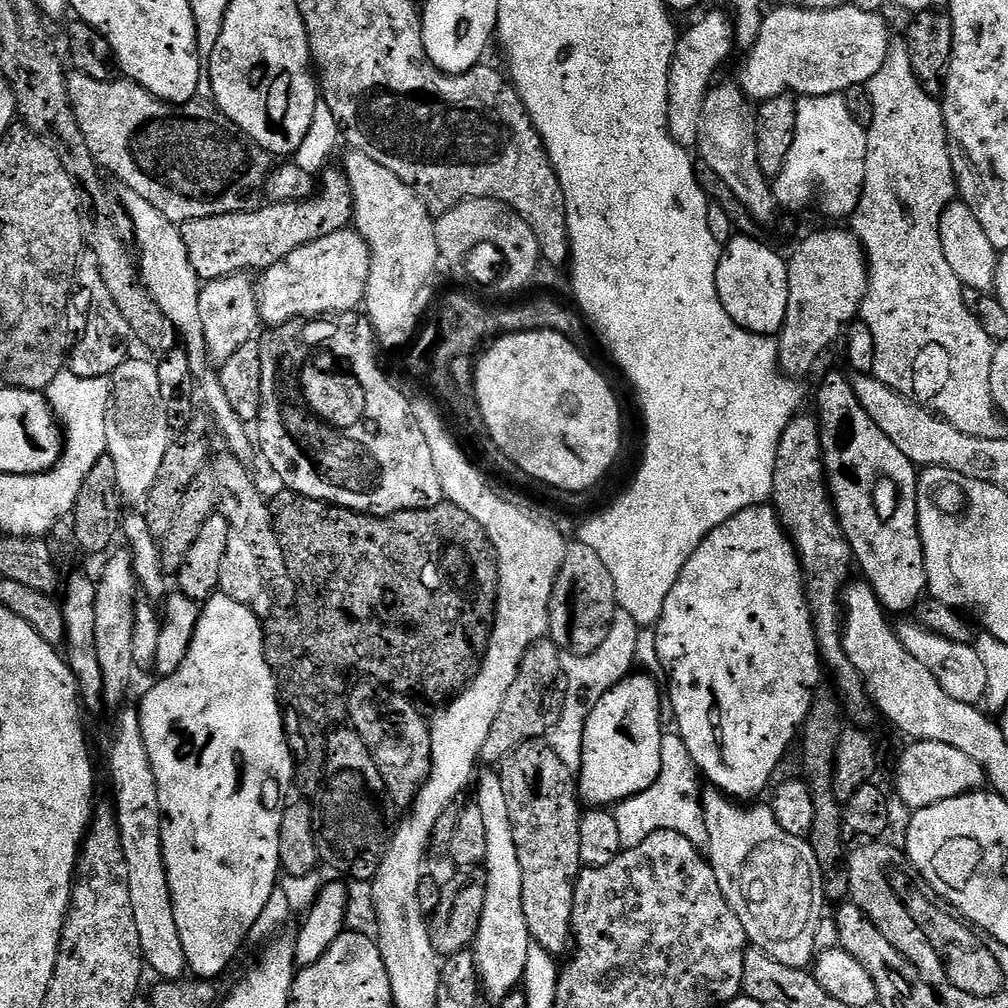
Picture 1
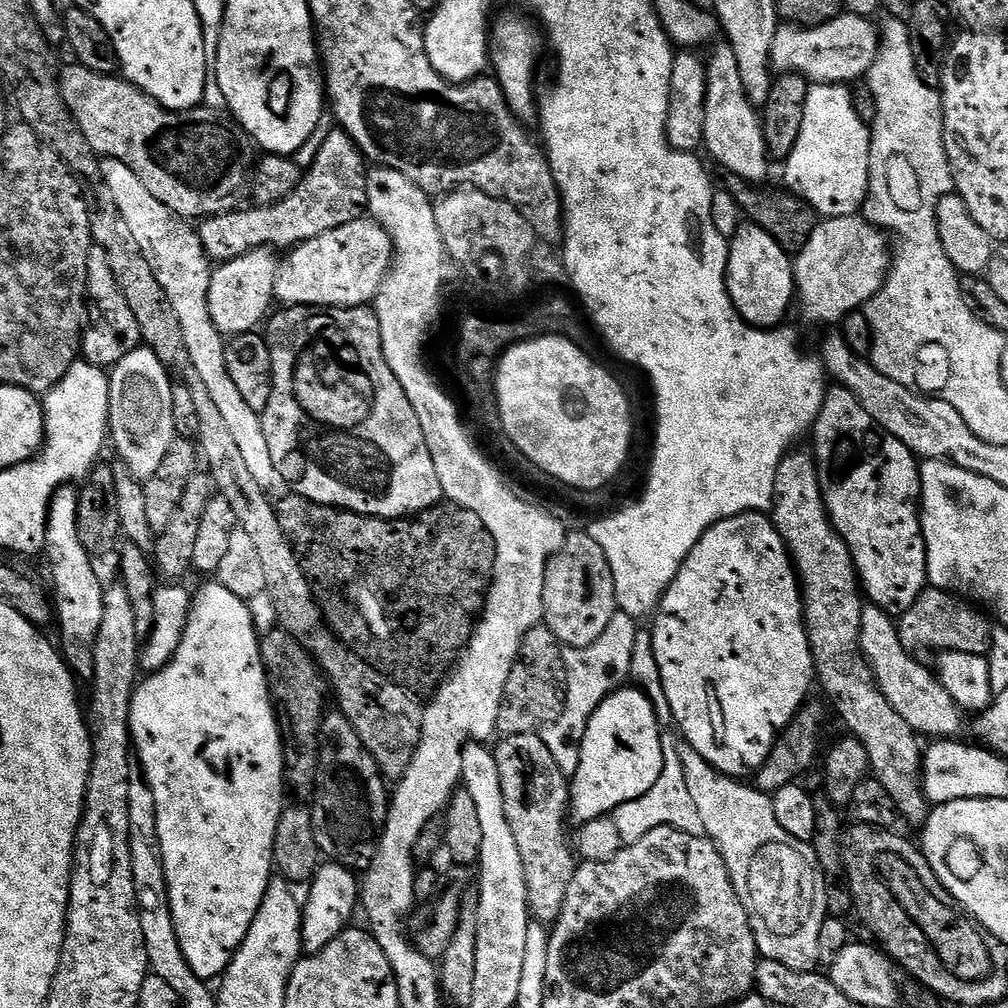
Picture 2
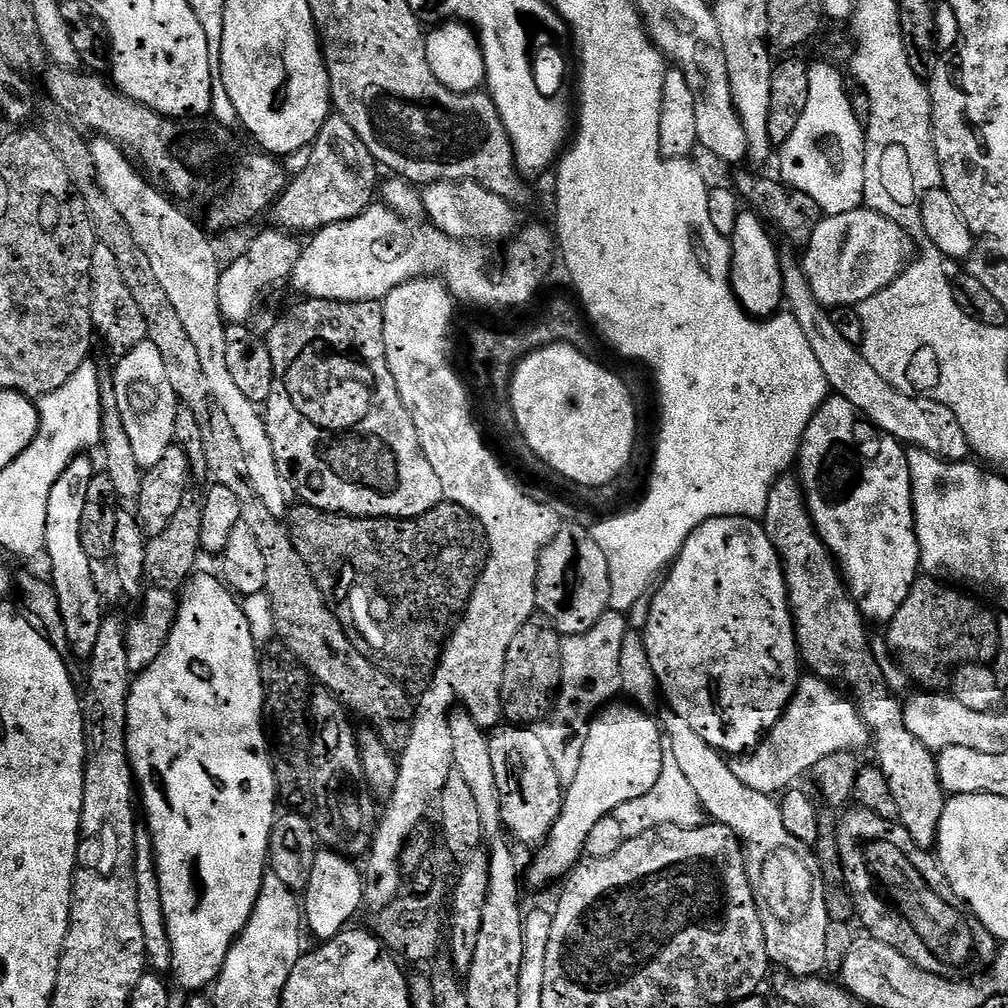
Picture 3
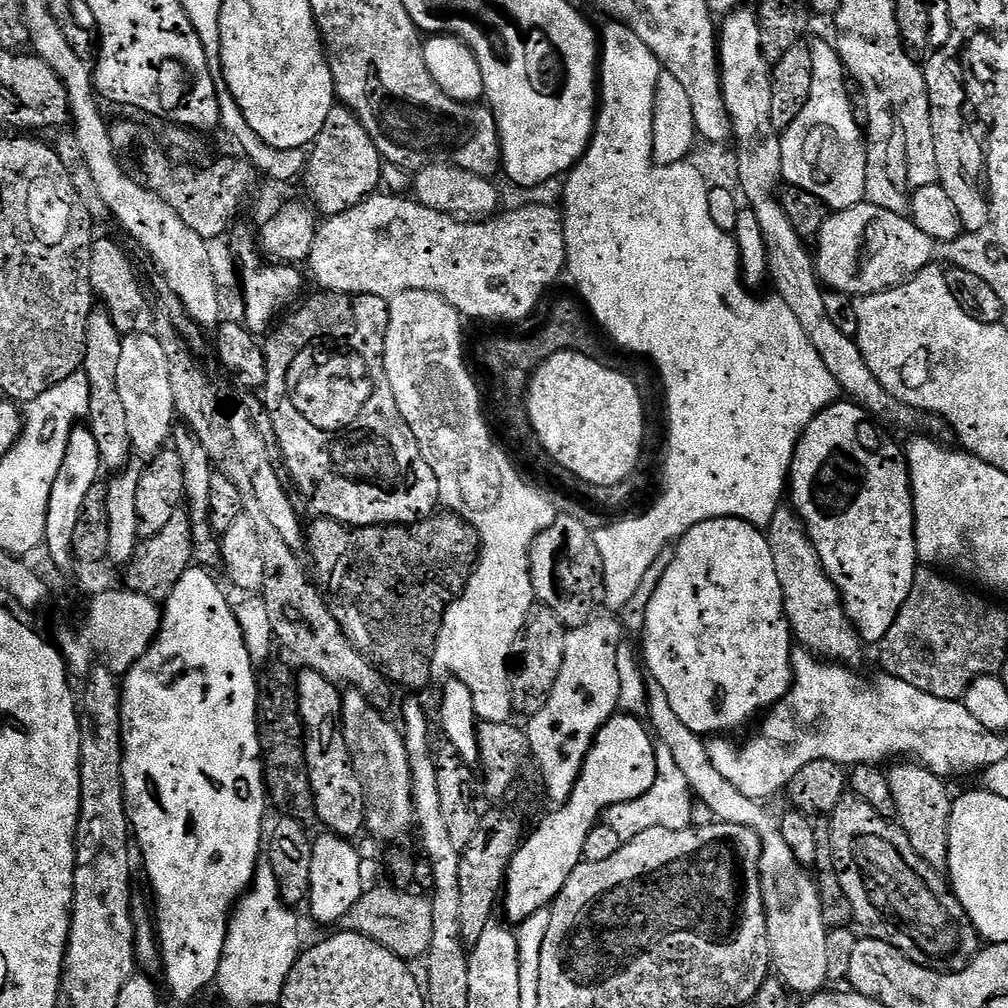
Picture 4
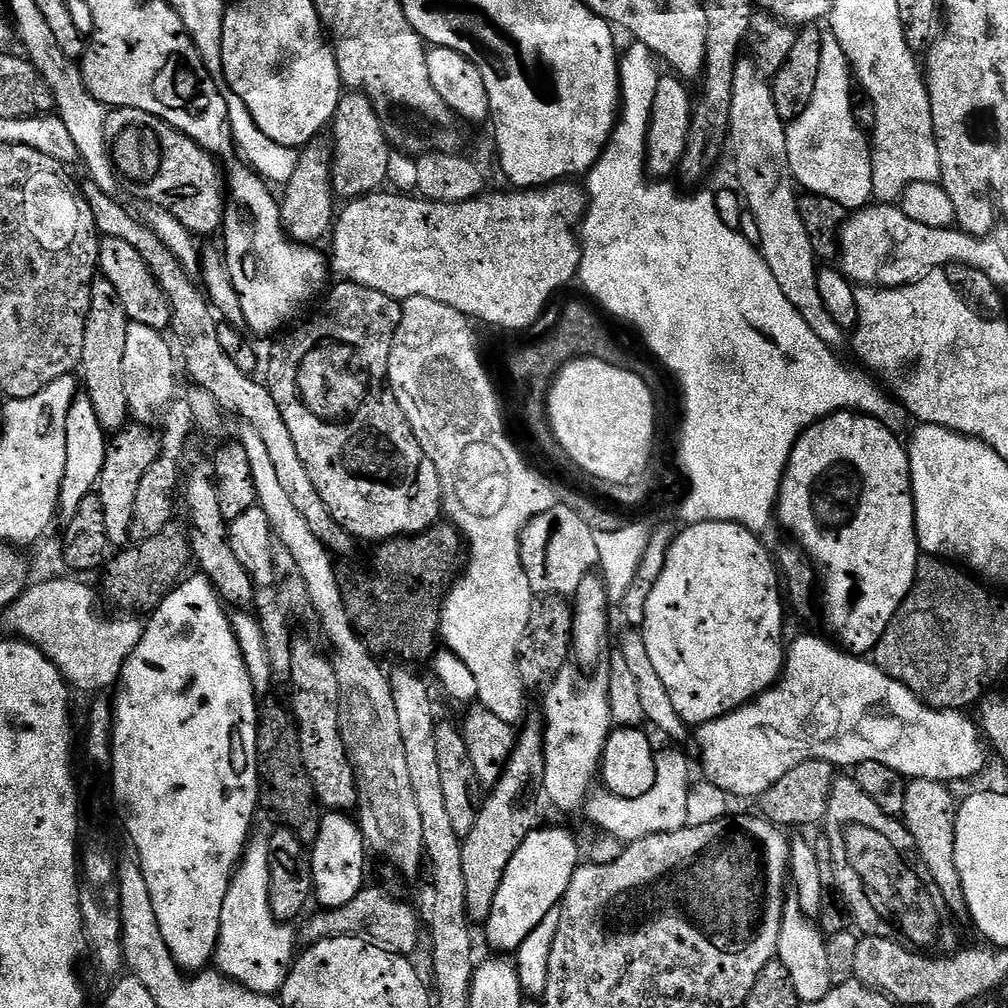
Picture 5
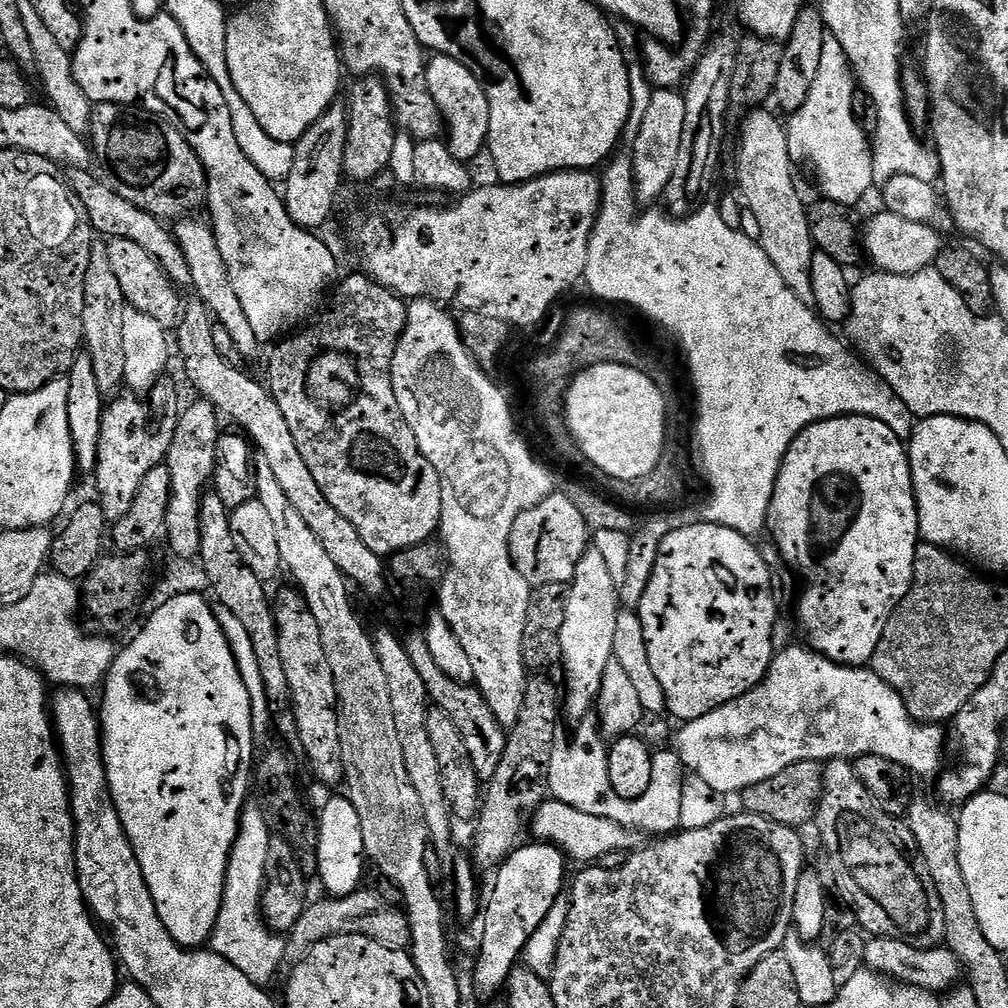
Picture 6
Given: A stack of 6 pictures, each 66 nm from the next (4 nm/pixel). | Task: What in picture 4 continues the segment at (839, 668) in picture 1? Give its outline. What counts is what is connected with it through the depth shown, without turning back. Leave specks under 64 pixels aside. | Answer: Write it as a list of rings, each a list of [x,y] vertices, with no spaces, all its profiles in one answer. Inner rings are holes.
[[[782,506],[774,514],[774,518],[770,518],[766,535],[770,554],[774,558],[774,570],[782,586],[784,616],[788,619],[795,643],[825,662],[856,666],[864,656],[866,645],[850,622],[844,609],[844,600],[826,574],[818,558],[818,550],[814,550],[796,509]],[[896,762],[891,767],[887,769],[887,774],[896,803],[895,819],[910,838],[914,854],[918,854],[918,858],[922,858],[922,862],[926,862],[932,868],[943,869],[948,863],[948,835],[953,793],[948,793],[948,788],[944,785],[947,783],[941,777],[935,776],[931,770],[923,768],[920,764]]]

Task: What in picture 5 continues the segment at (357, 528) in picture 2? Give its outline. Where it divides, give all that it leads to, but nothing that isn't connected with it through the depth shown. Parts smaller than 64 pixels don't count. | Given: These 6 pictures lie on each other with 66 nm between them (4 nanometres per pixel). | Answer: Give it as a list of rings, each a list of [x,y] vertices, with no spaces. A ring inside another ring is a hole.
[[[437,522],[425,532],[414,536],[397,536],[395,540],[383,541],[377,548],[380,549],[376,552],[368,580],[365,584],[356,581],[347,587],[344,594],[344,605],[352,618],[352,624],[373,655],[394,655],[406,664],[427,663],[438,651],[440,610],[444,607],[444,598],[461,575],[466,560],[464,537],[451,522]]]

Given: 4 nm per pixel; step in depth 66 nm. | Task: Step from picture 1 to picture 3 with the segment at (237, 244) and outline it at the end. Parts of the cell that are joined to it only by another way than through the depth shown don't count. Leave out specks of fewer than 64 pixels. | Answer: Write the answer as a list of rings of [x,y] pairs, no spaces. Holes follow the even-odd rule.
[[[339,114],[328,117],[311,144],[310,162],[302,174],[291,177],[280,199],[272,205],[270,216],[276,219],[275,227],[289,234],[315,234],[320,229],[352,220],[368,209],[378,196],[376,159],[366,150],[366,142],[354,134],[354,126]]]

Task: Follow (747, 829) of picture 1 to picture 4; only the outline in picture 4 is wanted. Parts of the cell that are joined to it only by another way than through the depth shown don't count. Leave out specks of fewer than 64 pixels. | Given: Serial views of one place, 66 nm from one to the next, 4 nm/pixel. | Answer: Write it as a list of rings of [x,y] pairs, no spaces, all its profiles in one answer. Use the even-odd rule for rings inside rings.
[[[653,679],[648,682],[646,720],[655,739],[663,748],[670,750],[670,754],[674,754],[674,762],[678,762],[678,770],[686,774],[686,782],[692,787],[693,797],[709,807],[717,821],[753,828],[760,835],[760,889],[764,895],[771,967],[786,987],[793,993],[801,992],[801,997],[807,998],[821,991],[829,983],[826,938],[830,929],[822,922],[820,885],[816,883],[813,873],[800,864],[798,858],[794,858],[794,850],[786,846],[786,838],[782,838],[779,823],[768,817],[764,809],[767,807],[759,800],[746,798],[742,790],[730,786],[730,782],[726,782],[726,778],[714,770],[707,743],[678,719],[678,714],[674,714],[674,709],[670,707],[670,698],[666,698],[666,690],[662,690],[662,686],[658,686],[658,682]]]

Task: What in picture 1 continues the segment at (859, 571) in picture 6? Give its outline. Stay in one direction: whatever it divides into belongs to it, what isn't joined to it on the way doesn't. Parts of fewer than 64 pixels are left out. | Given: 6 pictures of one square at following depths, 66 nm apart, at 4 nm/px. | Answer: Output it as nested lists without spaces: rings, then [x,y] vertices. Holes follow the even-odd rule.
[[[840,372],[826,373],[824,381],[820,384],[820,393],[816,396],[816,404],[820,407],[820,412],[818,411],[820,445],[822,446],[822,454],[824,455],[824,474],[828,481],[828,491],[832,494],[832,503],[836,505],[836,515],[840,517],[840,525],[846,534],[849,546],[852,548],[855,563],[858,565],[858,568],[864,571],[861,572],[863,579],[867,580],[868,585],[871,586],[874,594],[889,613],[908,612],[912,607],[913,611],[921,603],[922,597],[925,595],[928,587],[924,547],[922,546],[922,538],[920,537],[920,523],[918,522],[918,510],[916,509],[917,465],[912,464],[910,458],[906,458],[906,454],[902,454],[902,450],[898,450],[898,446],[894,446],[894,442],[890,442],[890,438],[886,438],[886,434],[882,434],[882,430],[878,430],[878,426],[874,426],[870,414],[866,414],[866,410],[862,408],[862,402],[858,402],[858,398],[854,394],[847,375],[844,377]]]

